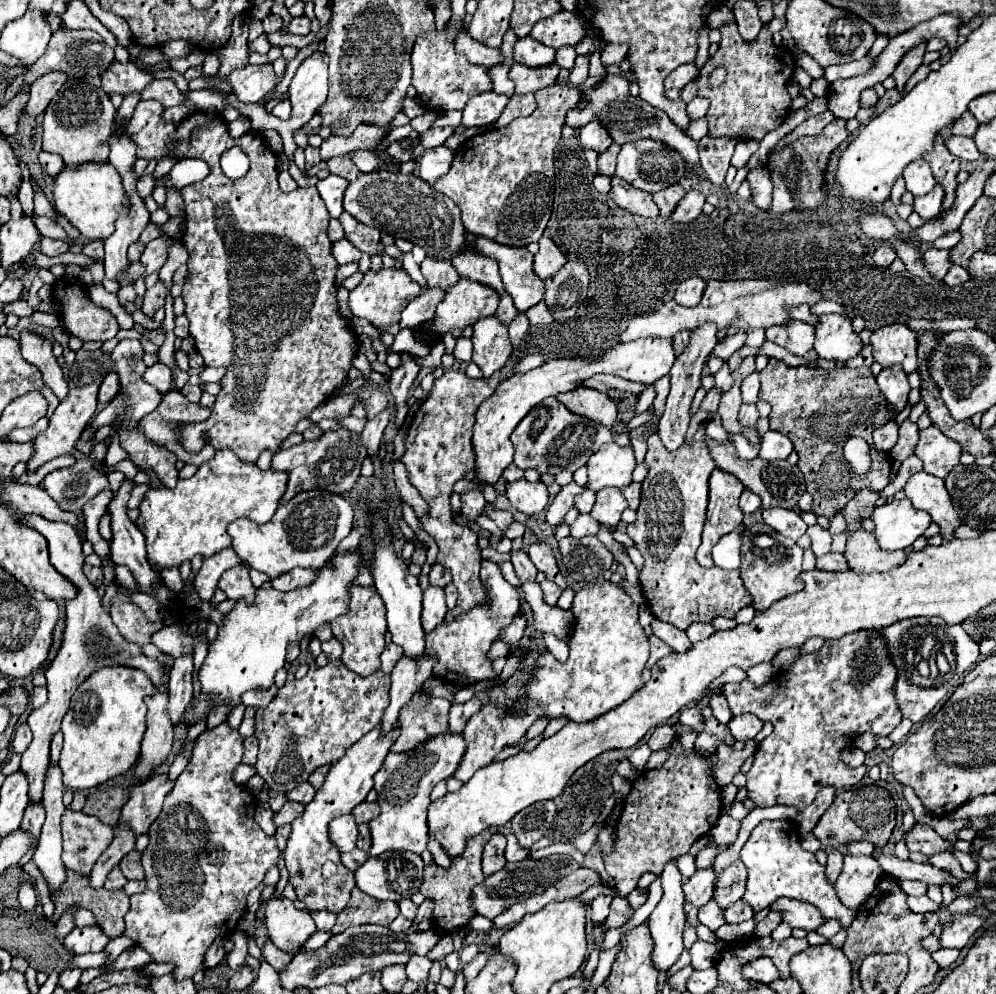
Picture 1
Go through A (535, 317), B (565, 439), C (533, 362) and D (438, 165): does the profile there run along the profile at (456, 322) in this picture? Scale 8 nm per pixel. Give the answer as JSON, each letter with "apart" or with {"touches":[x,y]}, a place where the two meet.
{"A":"apart","B":"apart","C":"apart","D":"apart"}

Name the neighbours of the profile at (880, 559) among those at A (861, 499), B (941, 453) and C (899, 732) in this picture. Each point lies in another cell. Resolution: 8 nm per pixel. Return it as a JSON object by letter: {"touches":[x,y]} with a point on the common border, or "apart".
{"A":{"touches":[854,531]},"B":"apart","C":"apart"}

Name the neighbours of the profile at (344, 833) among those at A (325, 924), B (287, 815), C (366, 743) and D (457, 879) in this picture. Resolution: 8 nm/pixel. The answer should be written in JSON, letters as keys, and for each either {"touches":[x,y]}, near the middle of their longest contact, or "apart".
{"A":"apart","B":"apart","C":{"touches":[328,834]},"D":"apart"}

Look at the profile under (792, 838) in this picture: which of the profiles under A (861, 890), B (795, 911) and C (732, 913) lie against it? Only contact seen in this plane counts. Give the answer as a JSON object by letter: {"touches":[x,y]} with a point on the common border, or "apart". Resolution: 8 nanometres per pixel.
{"A":{"touches":[840,900]},"B":{"touches":[804,901]},"C":{"touches":[749,904]}}

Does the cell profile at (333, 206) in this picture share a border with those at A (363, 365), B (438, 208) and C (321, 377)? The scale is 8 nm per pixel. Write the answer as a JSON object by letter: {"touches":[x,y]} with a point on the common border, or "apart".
{"A":"apart","B":{"touches":[344,190]},"C":{"touches":[323,202]}}

